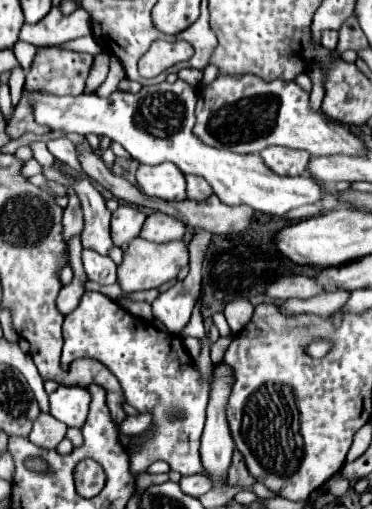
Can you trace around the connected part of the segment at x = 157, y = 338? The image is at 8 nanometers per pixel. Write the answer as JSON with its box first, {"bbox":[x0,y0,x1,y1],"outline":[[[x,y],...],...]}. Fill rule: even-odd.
{"bbox":[62,292,212,476],"outline":[[[84,292],[80,298],[80,304],[74,312],[70,312],[64,320],[64,350],[62,350],[62,370],[66,370],[70,366],[72,360],[76,358],[94,358],[100,360],[104,366],[110,368],[110,372],[118,378],[124,398],[126,402],[136,408],[138,414],[152,414],[152,424],[148,426],[146,434],[136,434],[130,438],[128,450],[130,450],[130,470],[132,474],[136,472],[146,472],[146,468],[156,462],[156,460],[164,460],[170,464],[172,470],[178,470],[182,476],[188,474],[204,474],[202,470],[202,462],[200,462],[200,436],[202,436],[202,428],[204,428],[204,420],[206,420],[206,404],[210,398],[210,386],[212,384],[212,374],[202,376],[196,362],[190,360],[190,354],[184,348],[184,342],[178,334],[170,334],[164,330],[158,330],[152,322],[146,322],[130,312],[126,312],[118,302],[110,300],[108,296],[100,294],[100,292]],[[172,410],[182,410],[186,414],[184,420],[180,420],[178,424],[168,420],[168,412]]]}

